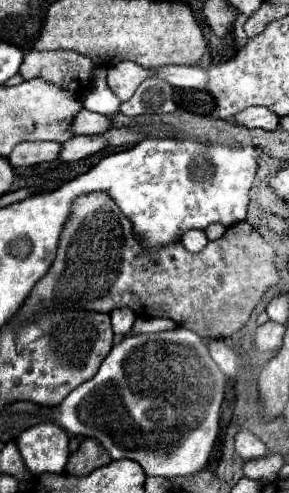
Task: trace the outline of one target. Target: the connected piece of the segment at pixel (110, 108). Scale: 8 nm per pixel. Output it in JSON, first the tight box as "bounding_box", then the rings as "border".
{"bounding_box":[84,76,121,115],"border":[[[92,76],[92,84],[90,84],[90,90],[84,94],[84,108],[92,110],[92,112],[98,112],[98,114],[112,115],[119,112],[121,105],[120,100],[112,94],[112,90],[108,88],[108,84],[96,76]]]}

